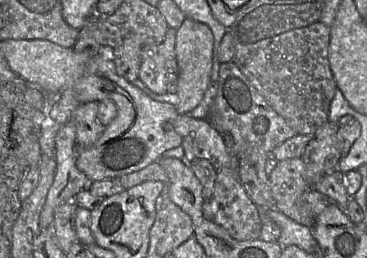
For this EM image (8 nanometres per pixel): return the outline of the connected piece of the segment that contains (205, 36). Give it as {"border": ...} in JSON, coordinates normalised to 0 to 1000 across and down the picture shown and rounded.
{"border":[[[507,70],[493,101],[480,112],[477,198],[488,275],[480,353],[480,364],[488,380],[488,395],[480,407],[480,426],[485,442],[515,442],[550,388],[556,360],[569,329],[572,287],[580,248],[580,178],[580,132],[559,93]]]}

